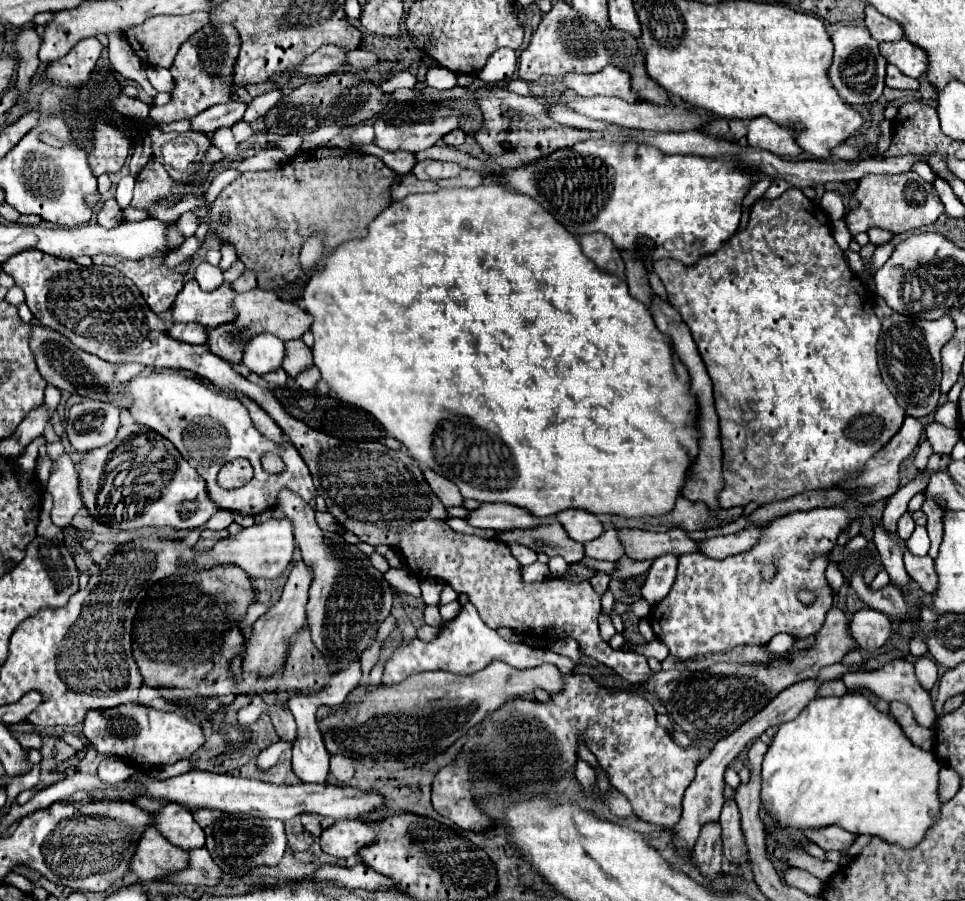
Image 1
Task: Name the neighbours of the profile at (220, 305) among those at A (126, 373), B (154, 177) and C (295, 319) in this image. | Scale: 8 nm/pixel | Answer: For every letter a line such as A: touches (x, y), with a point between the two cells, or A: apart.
A: apart
B: apart
C: touches (230, 321)

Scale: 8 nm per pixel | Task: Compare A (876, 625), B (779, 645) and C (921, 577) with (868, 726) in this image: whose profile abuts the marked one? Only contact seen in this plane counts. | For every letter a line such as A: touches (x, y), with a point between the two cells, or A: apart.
A: apart
B: apart
C: apart

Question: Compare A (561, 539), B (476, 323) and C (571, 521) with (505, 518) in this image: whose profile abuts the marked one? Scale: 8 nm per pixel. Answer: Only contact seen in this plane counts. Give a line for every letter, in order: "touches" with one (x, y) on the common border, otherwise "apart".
A: touches (519, 528)
B: touches (514, 506)
C: apart

